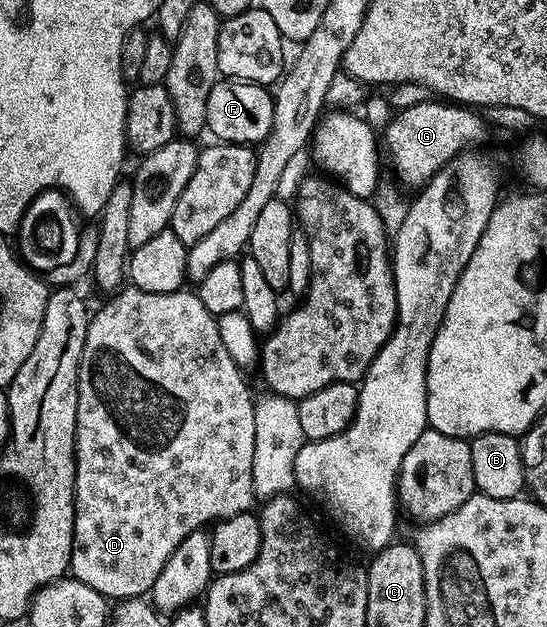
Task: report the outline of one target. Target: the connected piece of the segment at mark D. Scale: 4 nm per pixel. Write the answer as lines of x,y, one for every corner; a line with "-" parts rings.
133,286
123,287
107,299
110,301
98,313
95,311
91,315
90,325
84,338
82,361
78,364
78,405
76,406
76,430
74,431
74,461
76,462
76,474
74,475
74,541
72,542
72,554
70,555
68,572
73,579
92,586
92,590
96,590
101,596
107,597
114,602
145,597
153,589
156,578
160,578
160,570
164,570
164,562
168,562
168,558
172,558
172,550
176,550
176,546
180,546
180,542
184,542
184,538
188,538
188,534
203,529
211,522
227,520
229,516
251,511
255,507
253,504
256,503
254,487
252,486
252,454
256,450
256,418
254,417
256,400
255,397
250,397
250,388
246,385
245,378
242,377
245,376
243,369
239,368
236,362
232,360
231,355
228,354
220,340
220,330
218,329
216,317
208,310
204,310
204,302
200,302
197,291
186,291
179,290
168,294
152,294
148,290
140,290

